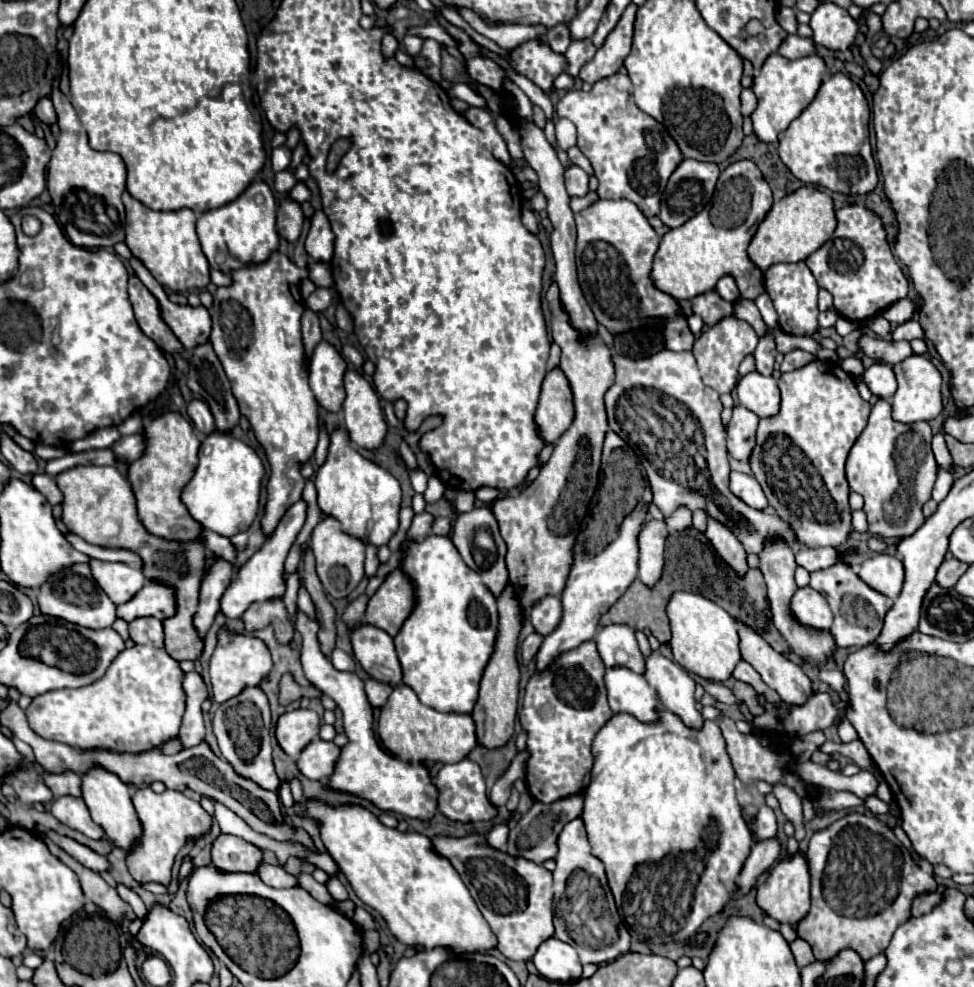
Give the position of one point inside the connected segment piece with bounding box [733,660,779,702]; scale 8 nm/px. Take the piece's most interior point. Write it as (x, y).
(743, 671)

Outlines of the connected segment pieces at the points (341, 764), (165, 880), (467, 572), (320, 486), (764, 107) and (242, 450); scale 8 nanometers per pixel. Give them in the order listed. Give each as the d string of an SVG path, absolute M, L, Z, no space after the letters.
M299 612L295 628L301 632L301 664L305 678L315 684L323 694L331 696L342 711L343 729L349 742L341 748L341 756L337 760L337 768L333 776L329 778L329 786L337 790L345 790L351 794L357 794L361 798L371 800L381 810L391 810L401 816L419 818L419 820L431 820L437 812L437 788L431 780L431 774L427 766L423 764L409 764L393 754L385 752L373 732L373 706L367 700L367 694L363 690L363 680L355 672L339 672L333 668L329 658L321 652L317 630L319 624L309 620L305 614Z
M143 786L135 792L133 806L141 820L143 834L135 840L133 848L127 850L127 870L137 882L159 882L167 886L171 882L171 868L177 852L189 836L199 838L209 830L211 814L207 814L199 802L187 798L183 792L165 790L163 794L155 794L149 786Z
M429 534L425 540L405 540L401 544L401 570L411 580L415 590L415 604L409 618L395 636L397 656L403 668L403 682L415 690L425 706L441 712L471 712L477 702L479 680L485 664L493 652L497 634L497 604L495 596L483 586L479 574L471 570L455 550L449 536Z
M343 428L331 434L329 458L315 474L315 486L319 494L319 508L323 514L341 522L345 534L359 538L363 544L383 546L399 528L399 482L381 466L363 458L349 446L349 436Z
M771 54L763 64L759 76L753 82L753 92L757 96L757 110L751 114L753 132L761 142L775 142L779 132L787 130L787 126L811 104L815 98L823 78L827 74L825 60L821 56L805 56L797 60L787 60L781 54Z
M213 432L203 438L199 448L199 466L183 490L183 502L189 514L205 528L221 536L235 536L249 530L259 512L259 496L265 468L257 452L233 434Z

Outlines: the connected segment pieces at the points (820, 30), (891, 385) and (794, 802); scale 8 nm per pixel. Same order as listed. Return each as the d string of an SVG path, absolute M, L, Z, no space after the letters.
M821 2L811 14L809 26L813 30L813 40L819 46L839 52L851 48L859 30L857 22L849 16L849 12L833 2Z
M873 364L871 368L865 370L865 384L869 386L869 390L877 396L877 398L891 398L897 390L897 382L895 382L895 374L893 368L889 364Z
M777 784L775 788L773 788L773 794L775 794L775 798L779 800L779 804L781 804L781 812L795 824L795 838L797 840L803 840L803 836L805 836L805 828L801 826L801 822L803 822L803 814L801 814L801 800L797 798L797 794L789 788L789 786L785 786L785 784Z

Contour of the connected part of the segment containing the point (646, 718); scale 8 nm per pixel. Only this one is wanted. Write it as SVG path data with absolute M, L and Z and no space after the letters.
M623 666L605 668L605 688L611 710L629 712L641 722L655 722L657 696L641 674Z

